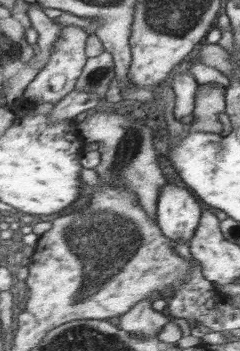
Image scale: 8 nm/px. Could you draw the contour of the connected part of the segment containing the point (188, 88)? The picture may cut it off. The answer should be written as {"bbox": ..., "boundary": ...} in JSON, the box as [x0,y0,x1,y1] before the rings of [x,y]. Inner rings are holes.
{"bbox":[170,72,200,120],"boundary":[[[174,72],[173,78],[170,77],[170,80],[174,80],[172,83],[172,87],[175,89],[177,100],[175,107],[175,116],[177,119],[182,120],[182,118],[186,118],[186,116],[193,116],[195,114],[195,110],[197,109],[197,95],[199,94],[200,83],[198,83],[198,79],[192,75],[192,73],[176,73]]]}

